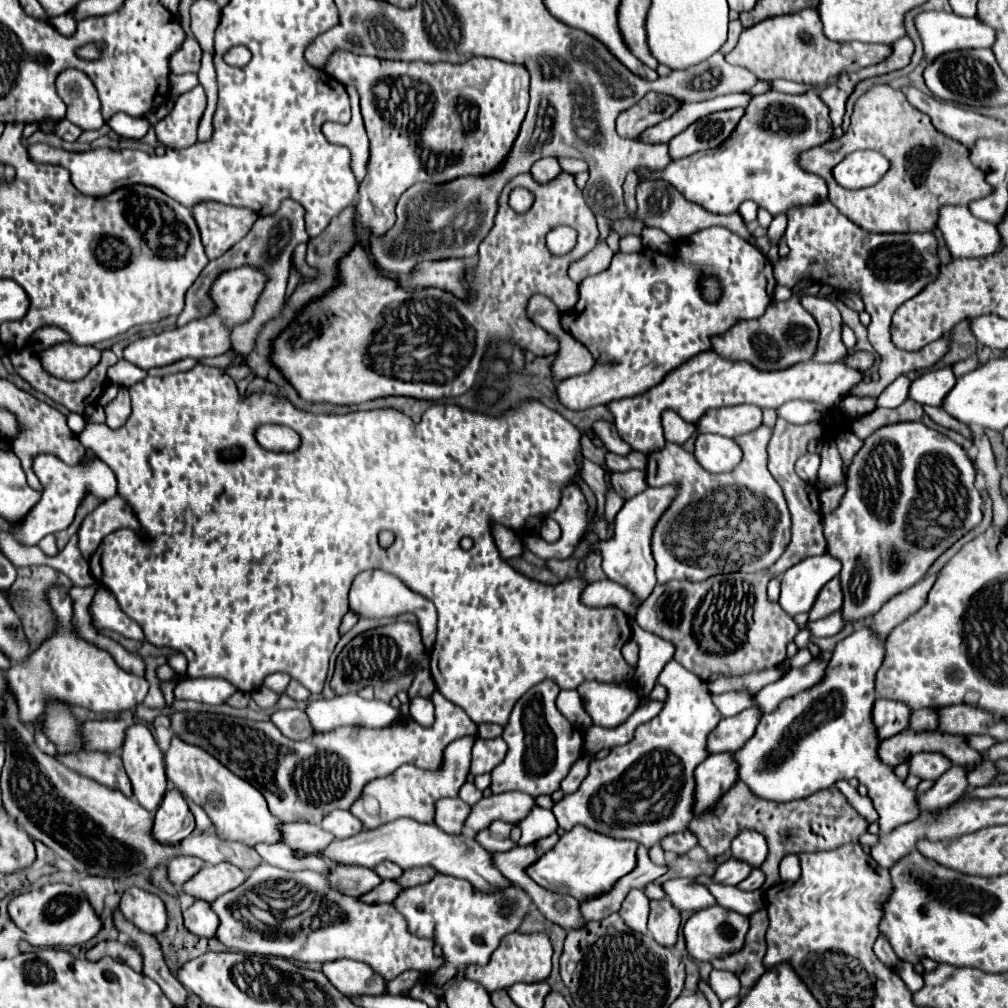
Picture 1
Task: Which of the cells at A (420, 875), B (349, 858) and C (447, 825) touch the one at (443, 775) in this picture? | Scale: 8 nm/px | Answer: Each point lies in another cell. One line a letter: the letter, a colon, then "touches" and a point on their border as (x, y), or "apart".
A: apart
B: touches (397, 819)
C: touches (436, 802)

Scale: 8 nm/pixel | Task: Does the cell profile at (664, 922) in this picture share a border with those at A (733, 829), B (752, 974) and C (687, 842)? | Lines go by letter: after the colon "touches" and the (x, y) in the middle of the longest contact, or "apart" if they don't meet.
A: apart
B: apart
C: apart

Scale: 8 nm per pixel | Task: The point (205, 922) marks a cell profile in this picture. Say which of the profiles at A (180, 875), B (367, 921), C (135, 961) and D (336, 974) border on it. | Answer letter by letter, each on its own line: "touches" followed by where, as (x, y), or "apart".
A: apart
B: touches (218, 917)
C: apart
D: apart

